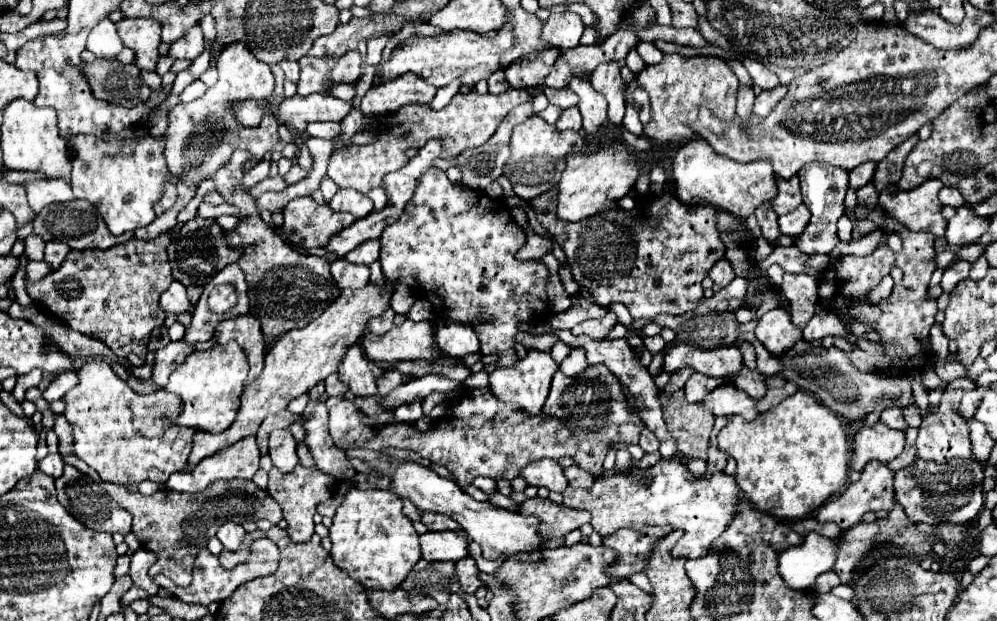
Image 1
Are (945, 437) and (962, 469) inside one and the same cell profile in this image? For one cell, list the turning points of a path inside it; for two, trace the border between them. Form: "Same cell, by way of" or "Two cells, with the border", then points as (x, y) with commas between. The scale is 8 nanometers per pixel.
Two cells, with the border (917, 459), (936, 462), (936, 464), (943, 464), (944, 462), (952, 461), (954, 458), (975, 461)

